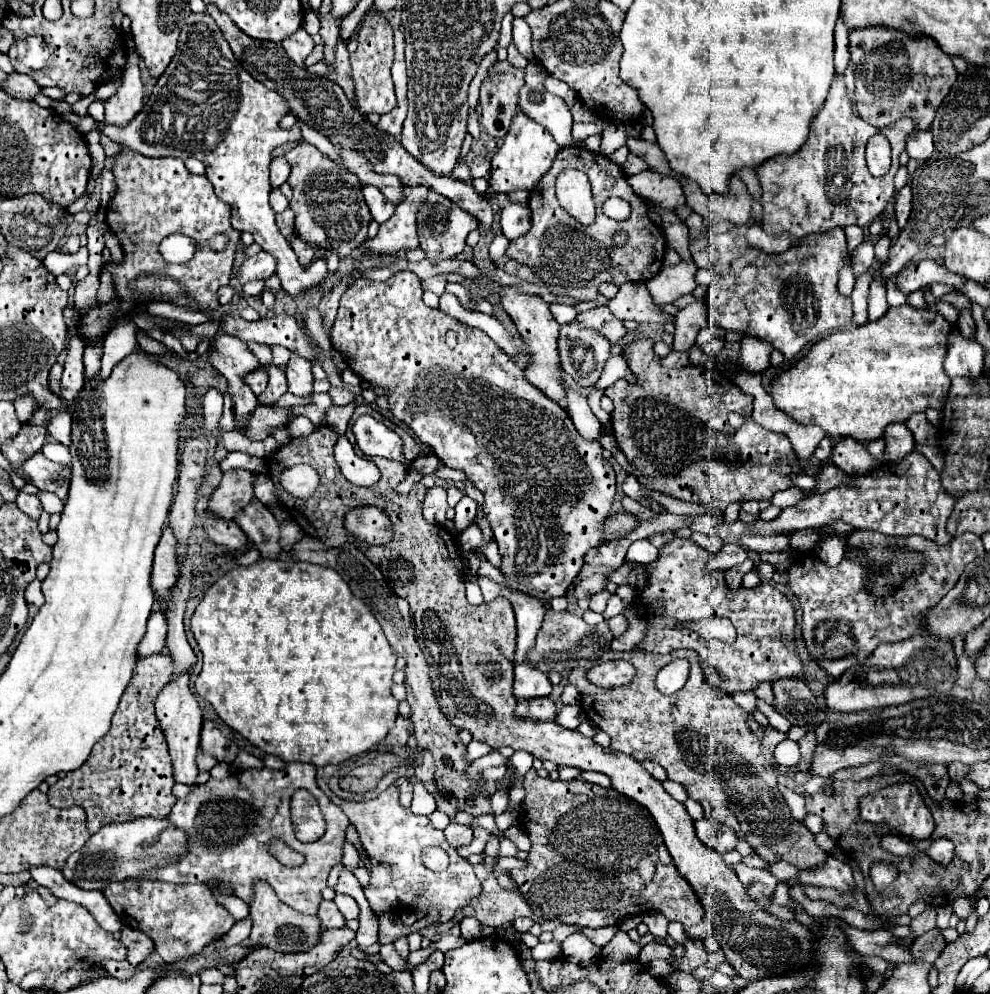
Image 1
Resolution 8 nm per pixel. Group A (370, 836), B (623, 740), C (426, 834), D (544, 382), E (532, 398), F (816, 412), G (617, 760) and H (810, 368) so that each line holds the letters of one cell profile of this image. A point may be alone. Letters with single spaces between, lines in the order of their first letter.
A C
B
D
E
F H
G

